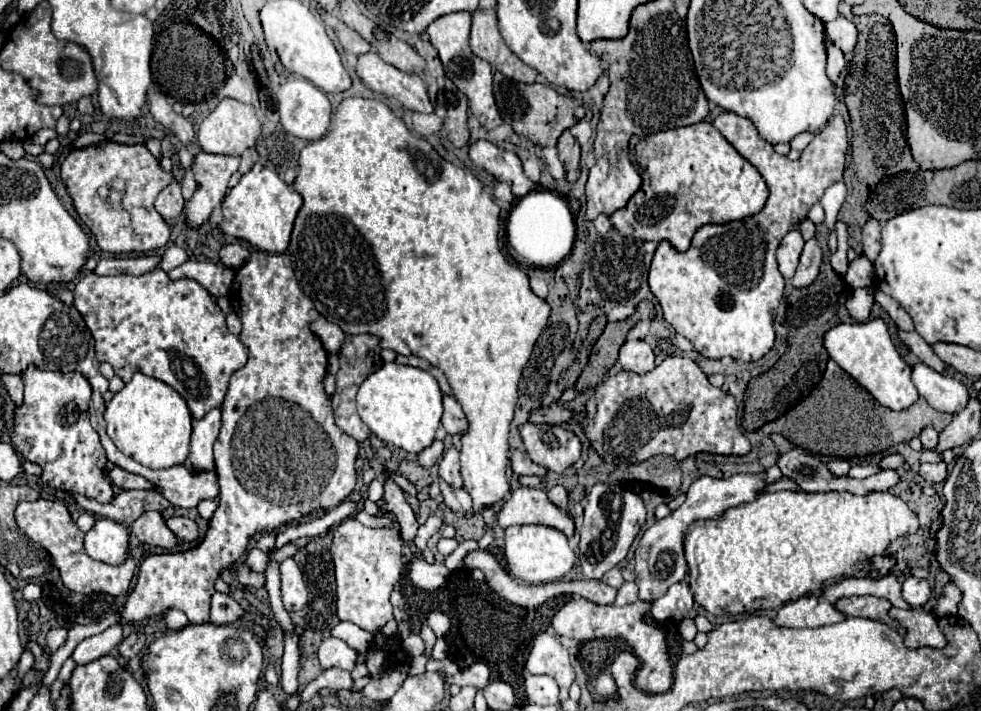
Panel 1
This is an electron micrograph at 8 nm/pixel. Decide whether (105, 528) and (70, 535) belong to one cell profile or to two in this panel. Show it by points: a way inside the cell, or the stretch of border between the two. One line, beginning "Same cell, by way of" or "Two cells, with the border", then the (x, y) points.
Two cells, with the border (85, 534), (84, 549), (92, 559), (107, 563), (108, 565), (118, 566), (123, 565), (129, 556)

